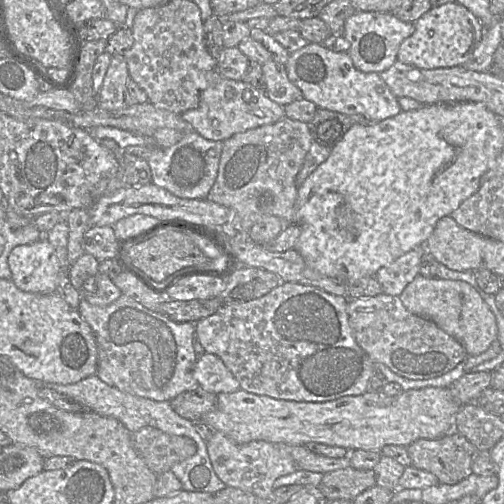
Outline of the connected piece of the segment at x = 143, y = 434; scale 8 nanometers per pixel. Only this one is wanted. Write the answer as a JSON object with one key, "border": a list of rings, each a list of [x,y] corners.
{"border":[[[146,426],[132,433],[132,441],[138,455],[147,467],[157,476],[193,456],[197,451],[196,443],[184,436],[175,436]]]}

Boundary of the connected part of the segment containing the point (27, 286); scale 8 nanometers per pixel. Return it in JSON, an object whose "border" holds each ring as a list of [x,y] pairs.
{"border":[[[46,238],[15,247],[8,264],[18,289],[44,295],[56,293],[62,269],[54,246]]]}

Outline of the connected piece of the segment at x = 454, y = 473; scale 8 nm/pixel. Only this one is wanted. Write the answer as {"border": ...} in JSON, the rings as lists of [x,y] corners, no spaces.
{"border":[[[451,431],[438,439],[419,439],[407,447],[412,466],[434,474],[439,483],[455,485],[472,474],[477,448]]]}

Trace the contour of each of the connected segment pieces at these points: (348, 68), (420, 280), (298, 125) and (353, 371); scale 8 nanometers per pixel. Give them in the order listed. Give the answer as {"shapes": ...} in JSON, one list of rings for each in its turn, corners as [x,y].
{"shapes":[[[[309,43],[289,55],[285,69],[289,80],[301,90],[304,99],[318,108],[347,115],[362,115],[370,122],[380,122],[402,111],[398,98],[380,74],[356,69],[347,52],[334,52],[323,44]]],[[[417,275],[399,297],[411,313],[430,319],[454,337],[465,348],[468,356],[485,352],[497,340],[495,315],[477,290],[465,281]]],[[[286,116],[273,124],[249,129],[224,140],[218,175],[206,198],[230,211],[230,220],[222,228],[249,233],[254,224],[269,216],[278,217],[289,225],[295,223],[298,194],[296,176],[303,166],[312,142],[308,123],[292,120]]],[[[285,282],[258,299],[243,303],[225,304],[215,314],[197,321],[195,323],[196,339],[207,353],[218,356],[237,379],[240,388],[250,393],[297,402],[328,402],[344,396],[361,395],[369,390],[369,380],[376,370],[376,365],[355,340],[353,329],[349,323],[348,300],[347,297],[328,293],[312,285]]]]}

